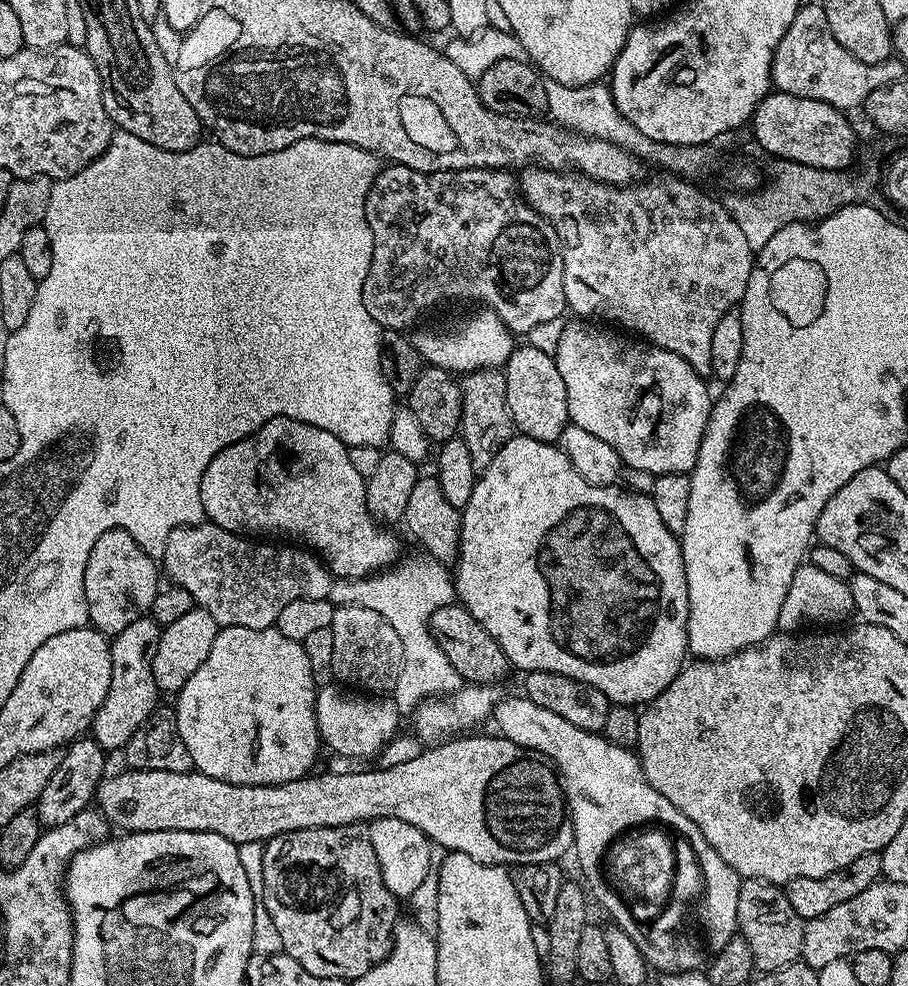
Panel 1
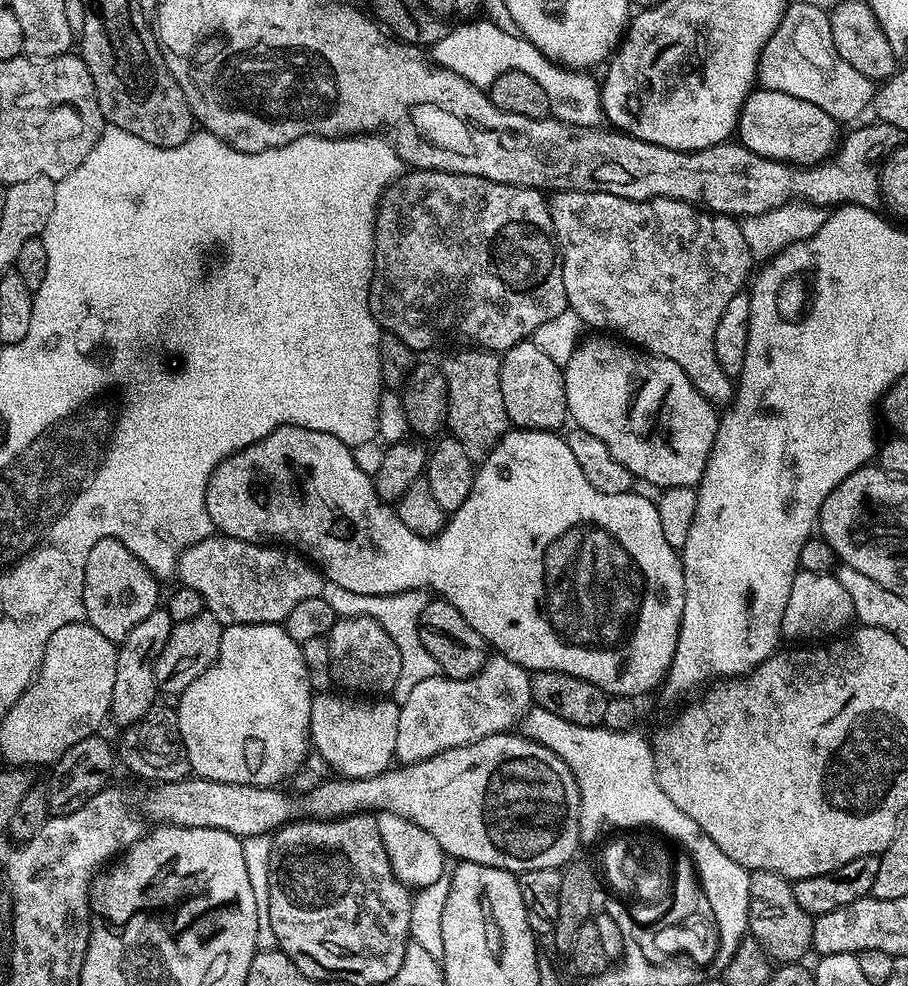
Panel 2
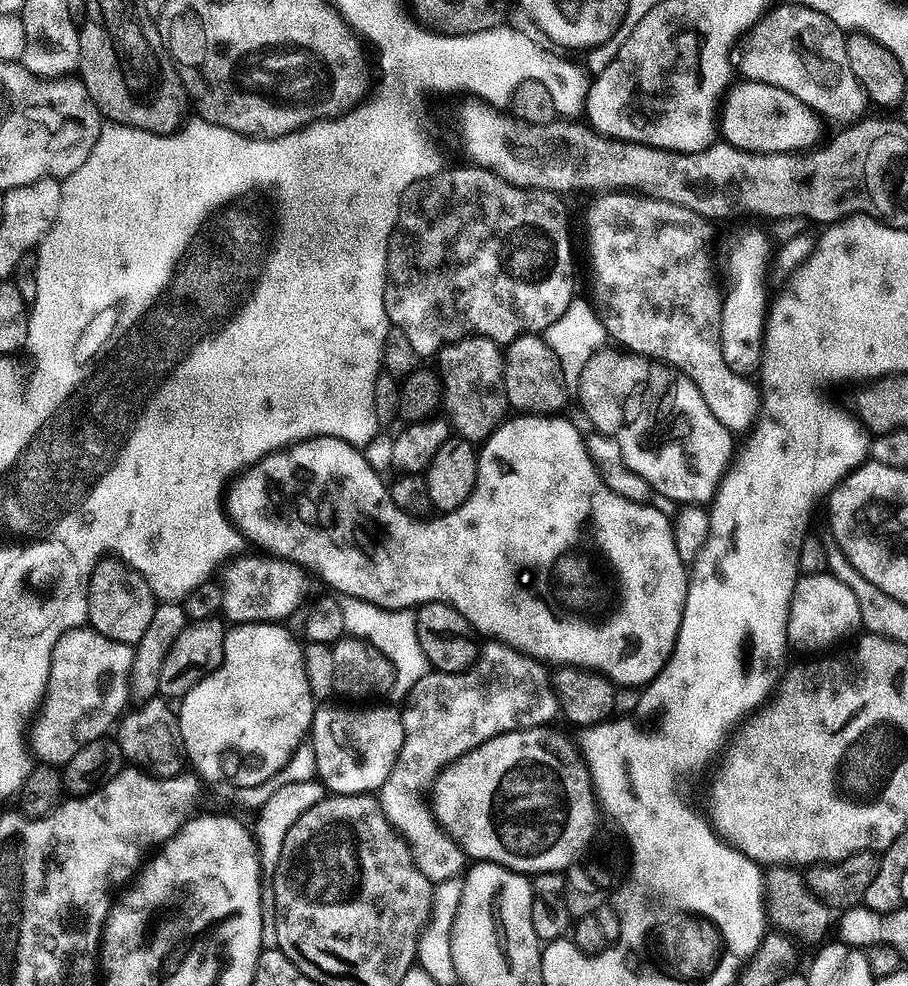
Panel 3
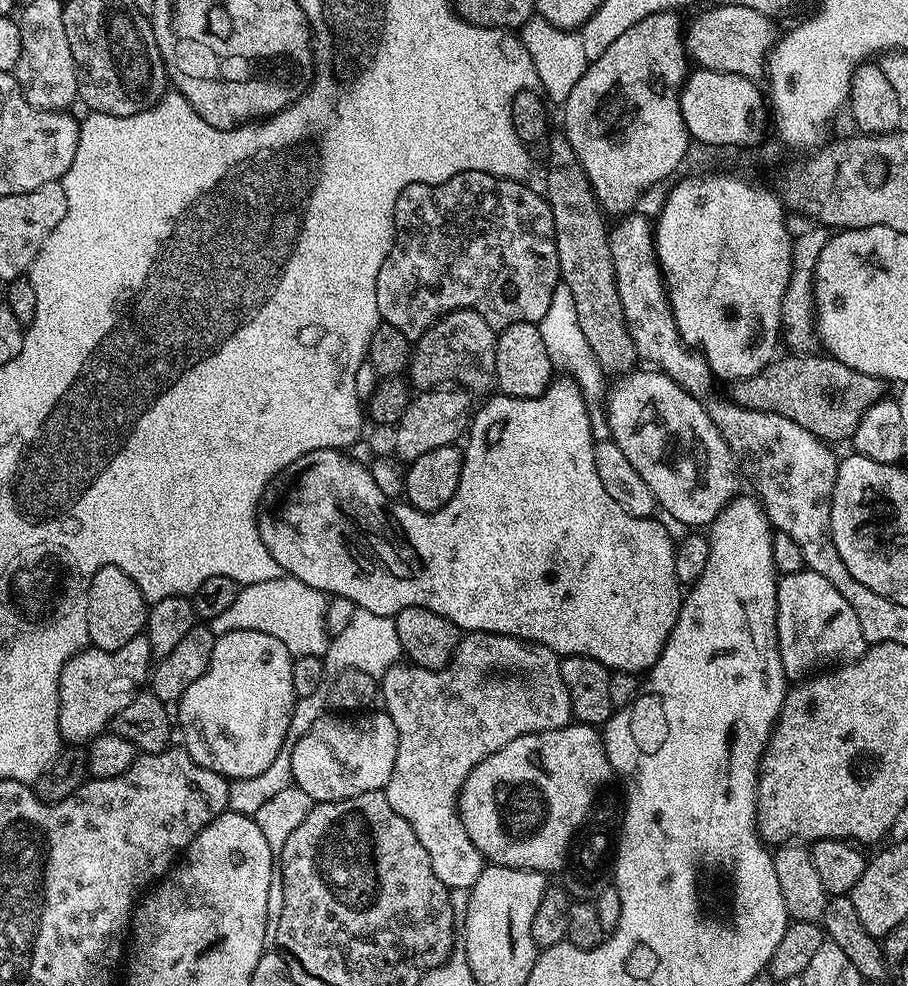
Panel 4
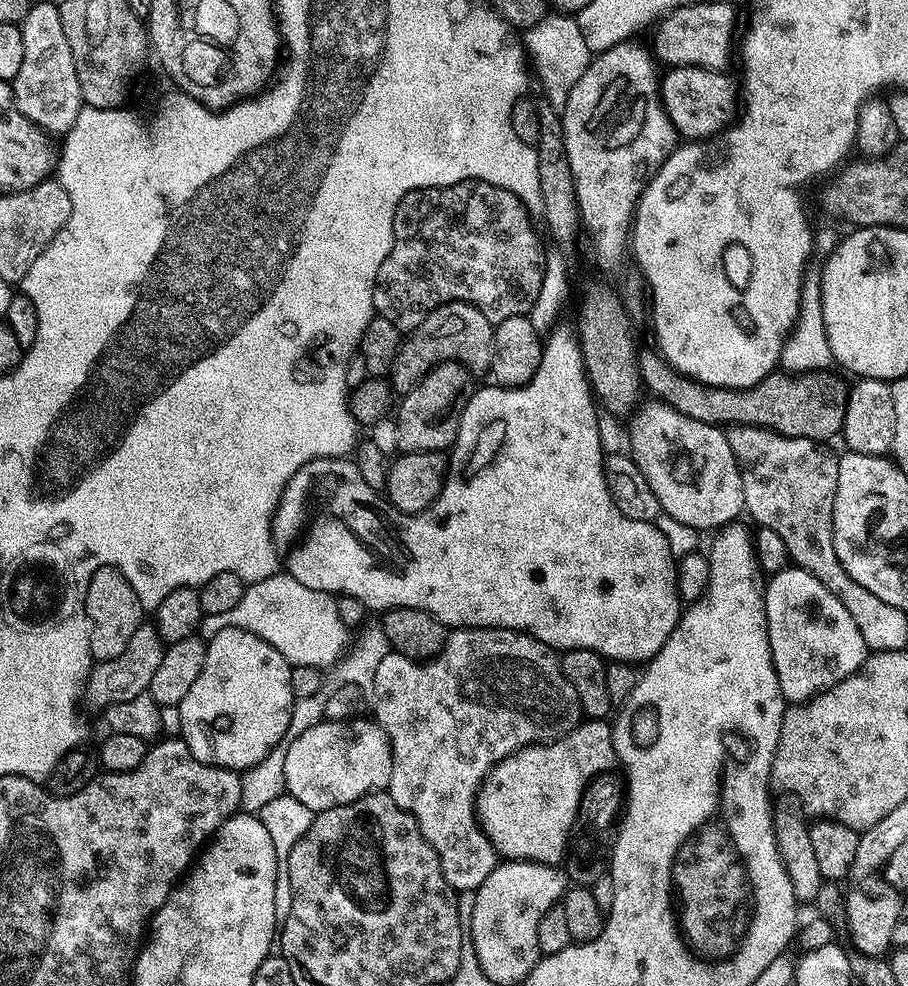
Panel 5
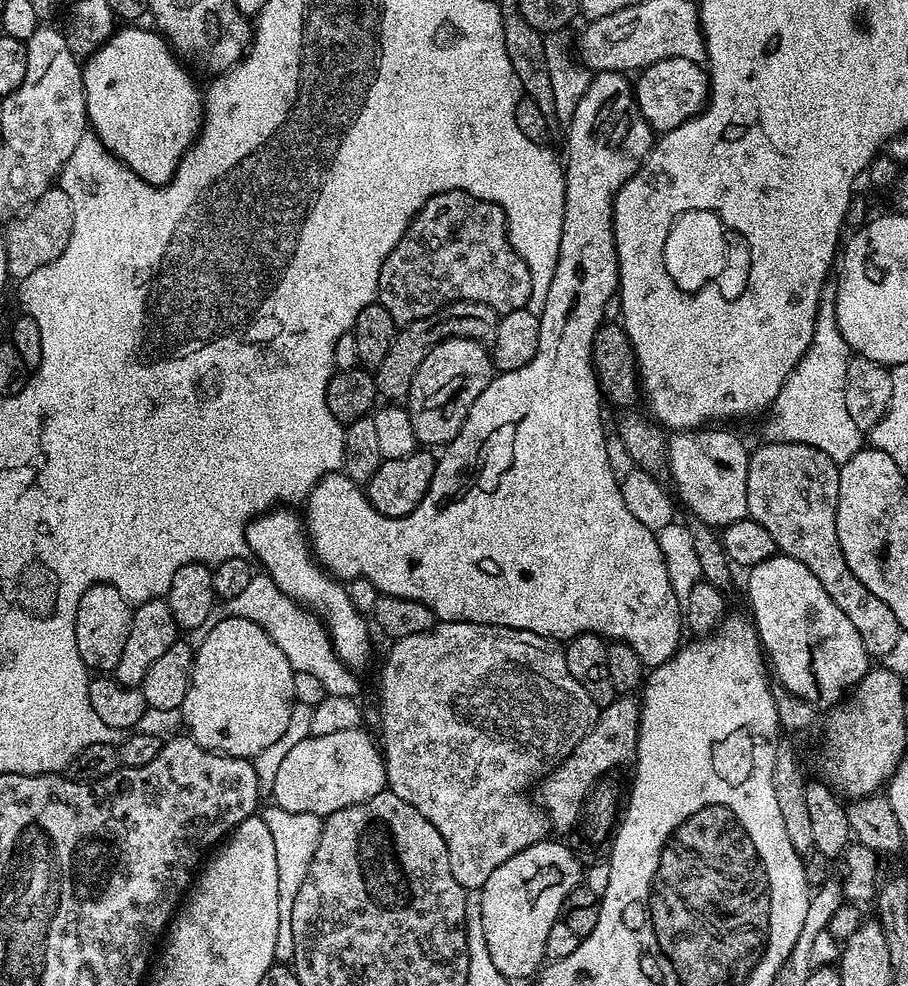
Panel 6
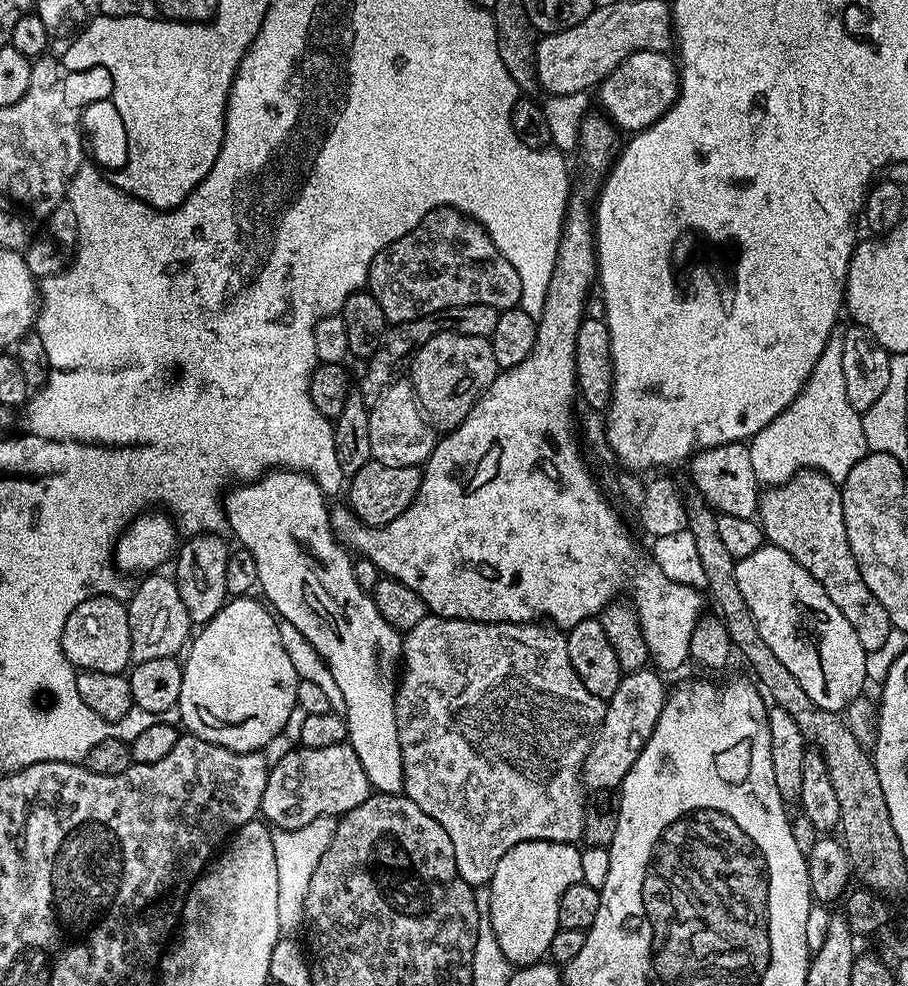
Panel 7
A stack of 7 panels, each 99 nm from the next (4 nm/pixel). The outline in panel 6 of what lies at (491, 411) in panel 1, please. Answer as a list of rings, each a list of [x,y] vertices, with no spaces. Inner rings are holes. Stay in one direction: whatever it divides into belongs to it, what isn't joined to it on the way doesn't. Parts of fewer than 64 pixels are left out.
[[[457,300],[438,309],[425,320],[417,320],[415,324],[405,324],[397,331],[390,350],[386,350],[386,358],[375,365],[376,391],[385,401],[400,402],[405,399],[410,390],[410,382],[422,362],[422,358],[430,348],[438,342],[450,338],[470,338],[481,342],[490,342],[496,333],[498,314],[490,306],[479,304],[473,300]]]

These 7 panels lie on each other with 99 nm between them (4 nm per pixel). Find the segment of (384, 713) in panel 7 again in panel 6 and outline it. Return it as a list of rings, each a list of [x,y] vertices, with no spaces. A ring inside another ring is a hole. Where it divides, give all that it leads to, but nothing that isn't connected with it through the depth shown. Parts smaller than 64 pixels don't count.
[[[277,506],[261,516],[256,517],[248,523],[248,529],[244,531],[244,537],[248,540],[248,548],[251,555],[258,561],[263,571],[276,583],[278,590],[282,590],[290,599],[303,604],[307,611],[319,616],[325,628],[328,629],[329,636],[332,637],[332,648],[336,652],[336,657],[343,664],[348,665],[353,670],[361,670],[368,664],[368,659],[372,656],[372,640],[368,637],[368,624],[365,613],[354,610],[350,602],[350,594],[347,587],[337,577],[327,573],[320,567],[306,535],[303,519],[299,515],[292,513],[293,509],[288,506]]]

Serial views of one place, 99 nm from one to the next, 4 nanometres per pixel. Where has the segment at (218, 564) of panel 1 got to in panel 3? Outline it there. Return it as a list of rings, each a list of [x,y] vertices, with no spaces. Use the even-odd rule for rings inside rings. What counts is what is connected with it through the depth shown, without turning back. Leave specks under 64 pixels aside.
[[[267,554],[255,555],[235,559],[223,569],[222,616],[233,625],[283,621],[283,616],[299,602],[308,588],[309,577],[298,565]]]

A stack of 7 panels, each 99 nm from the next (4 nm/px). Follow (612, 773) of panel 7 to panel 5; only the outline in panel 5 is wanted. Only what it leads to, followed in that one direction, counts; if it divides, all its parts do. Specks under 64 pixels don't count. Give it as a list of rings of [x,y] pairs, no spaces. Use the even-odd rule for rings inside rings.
[[[585,719],[575,730],[570,734],[566,734],[560,740],[554,740],[550,744],[534,744],[531,748],[522,748],[514,755],[508,756],[502,762],[495,765],[492,771],[488,773],[488,777],[484,779],[480,785],[480,795],[476,799],[477,815],[481,827],[484,829],[488,840],[491,841],[492,847],[505,861],[510,860],[533,860],[536,864],[551,864],[559,865],[565,859],[566,853],[570,847],[570,841],[574,835],[576,826],[576,815],[578,814],[578,806],[582,794],[586,790],[586,786],[596,776],[602,775],[603,772],[611,772],[617,767],[618,761],[616,758],[615,738],[613,736],[613,725],[607,719],[590,720]]]

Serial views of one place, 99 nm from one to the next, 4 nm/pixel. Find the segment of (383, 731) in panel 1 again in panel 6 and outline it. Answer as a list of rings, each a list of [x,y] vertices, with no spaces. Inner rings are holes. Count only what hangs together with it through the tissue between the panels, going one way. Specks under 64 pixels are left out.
[[[358,727],[335,734],[309,735],[304,741],[291,747],[275,775],[270,793],[274,804],[282,810],[296,814],[316,814],[323,818],[351,804],[366,802],[366,798],[374,798],[374,794],[385,791],[388,775],[384,769],[384,757],[377,741],[375,744],[364,731],[363,727]]]

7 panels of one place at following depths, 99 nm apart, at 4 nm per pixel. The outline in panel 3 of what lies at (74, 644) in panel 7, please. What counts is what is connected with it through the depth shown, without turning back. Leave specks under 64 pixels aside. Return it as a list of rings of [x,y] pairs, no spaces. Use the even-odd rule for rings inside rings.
[[[101,558],[94,566],[88,587],[86,620],[98,634],[114,642],[135,646],[142,634],[146,634],[146,626],[150,626],[150,618],[154,618],[157,603],[146,578],[142,578],[142,574],[135,572],[125,561]]]

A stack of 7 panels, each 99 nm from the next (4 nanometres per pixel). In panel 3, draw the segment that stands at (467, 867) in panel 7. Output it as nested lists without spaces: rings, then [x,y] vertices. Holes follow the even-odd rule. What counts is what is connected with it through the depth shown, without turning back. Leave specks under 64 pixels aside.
[[[488,642],[479,649],[476,661],[462,672],[429,671],[418,683],[407,689],[408,701],[402,704],[400,717],[404,727],[402,750],[396,759],[390,778],[380,788],[378,799],[386,818],[395,826],[401,838],[408,843],[418,870],[433,882],[457,879],[465,871],[466,857],[436,820],[430,807],[430,793],[441,772],[462,754],[474,750],[482,742],[520,728],[543,728],[557,719],[556,691],[552,688],[549,669],[533,656],[514,650],[508,644]]]

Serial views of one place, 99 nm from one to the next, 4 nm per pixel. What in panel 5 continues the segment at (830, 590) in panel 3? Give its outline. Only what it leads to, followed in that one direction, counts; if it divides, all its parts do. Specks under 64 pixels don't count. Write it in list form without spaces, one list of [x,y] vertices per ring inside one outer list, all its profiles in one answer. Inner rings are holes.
[[[787,566],[781,572],[773,574],[766,580],[764,588],[764,609],[766,610],[766,622],[768,623],[768,641],[772,651],[772,665],[778,674],[778,686],[782,690],[785,701],[792,704],[803,704],[804,701],[817,696],[819,692],[830,690],[838,682],[850,678],[863,666],[870,653],[866,642],[862,642],[862,633],[850,618],[846,606],[814,578],[805,568]]]

